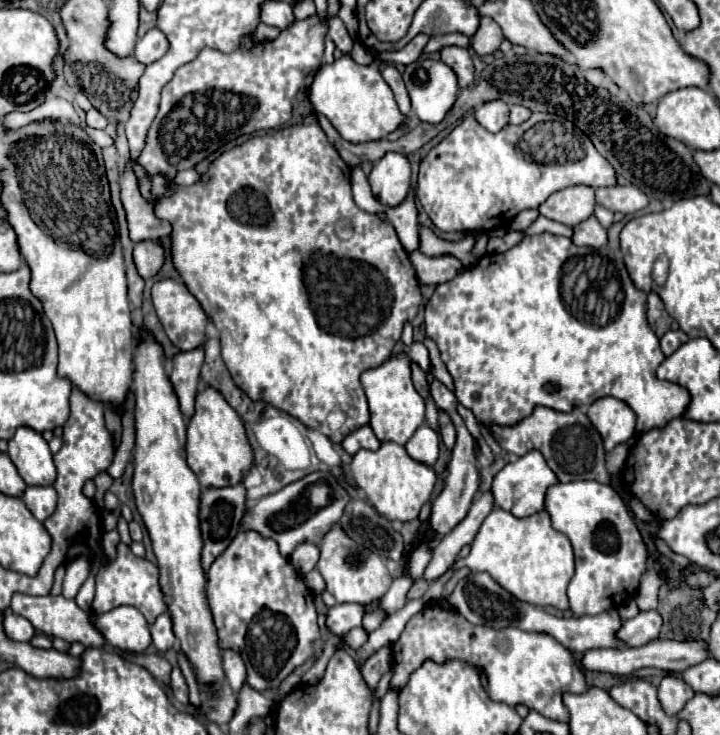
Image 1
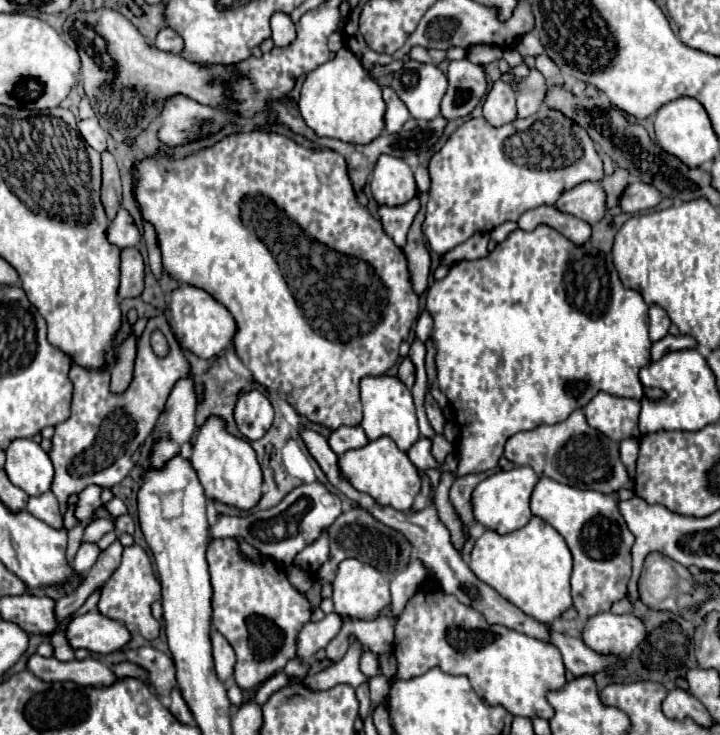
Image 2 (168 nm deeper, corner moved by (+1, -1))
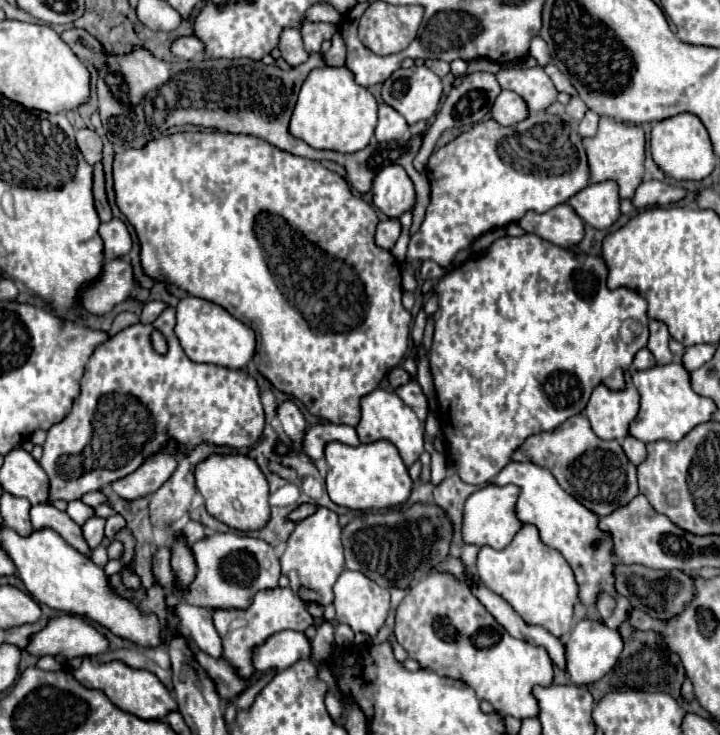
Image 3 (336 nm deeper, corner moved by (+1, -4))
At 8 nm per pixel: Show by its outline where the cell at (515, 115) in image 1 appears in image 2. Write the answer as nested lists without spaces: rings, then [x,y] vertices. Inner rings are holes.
[[[530,70],[528,76],[518,78],[512,72],[502,74],[504,82],[510,82],[516,88],[516,96],[518,96],[518,118],[526,118],[536,114],[542,104],[544,104],[544,96],[548,92],[548,84],[544,80],[544,76],[538,70]]]

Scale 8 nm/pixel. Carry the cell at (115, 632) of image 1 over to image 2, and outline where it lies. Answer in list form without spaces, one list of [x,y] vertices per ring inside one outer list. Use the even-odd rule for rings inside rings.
[[[94,610],[82,616],[72,616],[66,628],[66,640],[72,650],[86,648],[96,654],[110,654],[128,644],[130,632],[122,622],[106,618]]]

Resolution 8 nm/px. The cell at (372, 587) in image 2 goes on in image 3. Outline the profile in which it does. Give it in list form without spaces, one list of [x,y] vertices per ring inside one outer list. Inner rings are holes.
[[[344,569],[334,585],[334,607],[336,607],[336,621],[346,623],[352,627],[352,631],[368,633],[370,637],[376,637],[378,629],[384,625],[390,609],[390,591],[376,585],[372,579],[364,577],[360,571],[348,571]]]

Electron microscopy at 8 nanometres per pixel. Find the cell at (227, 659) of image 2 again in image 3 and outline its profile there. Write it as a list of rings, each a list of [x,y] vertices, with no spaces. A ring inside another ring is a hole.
[[[178,603],[176,615],[182,623],[182,629],[188,631],[190,639],[196,643],[196,647],[204,653],[208,653],[214,659],[220,659],[224,649],[220,645],[220,635],[216,633],[216,627],[212,623],[212,615],[204,607]]]

